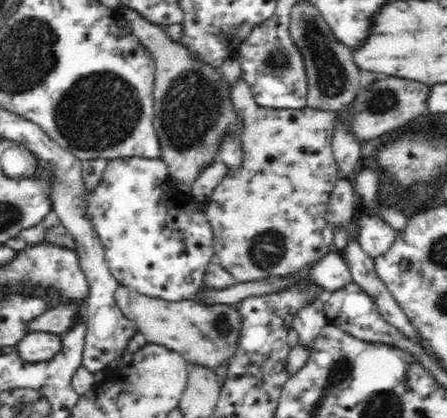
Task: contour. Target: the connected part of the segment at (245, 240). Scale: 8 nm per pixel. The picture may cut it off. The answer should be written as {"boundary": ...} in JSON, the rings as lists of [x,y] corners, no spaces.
{"boundary":[[[242,79],[231,89],[230,102],[240,116],[243,155],[240,167],[228,167],[228,173],[205,200],[217,262],[239,284],[291,275],[304,266],[322,261],[330,252],[322,238],[322,229],[327,224],[325,213],[331,191],[340,179],[331,148],[337,115],[308,105],[299,110],[260,107]]]}

